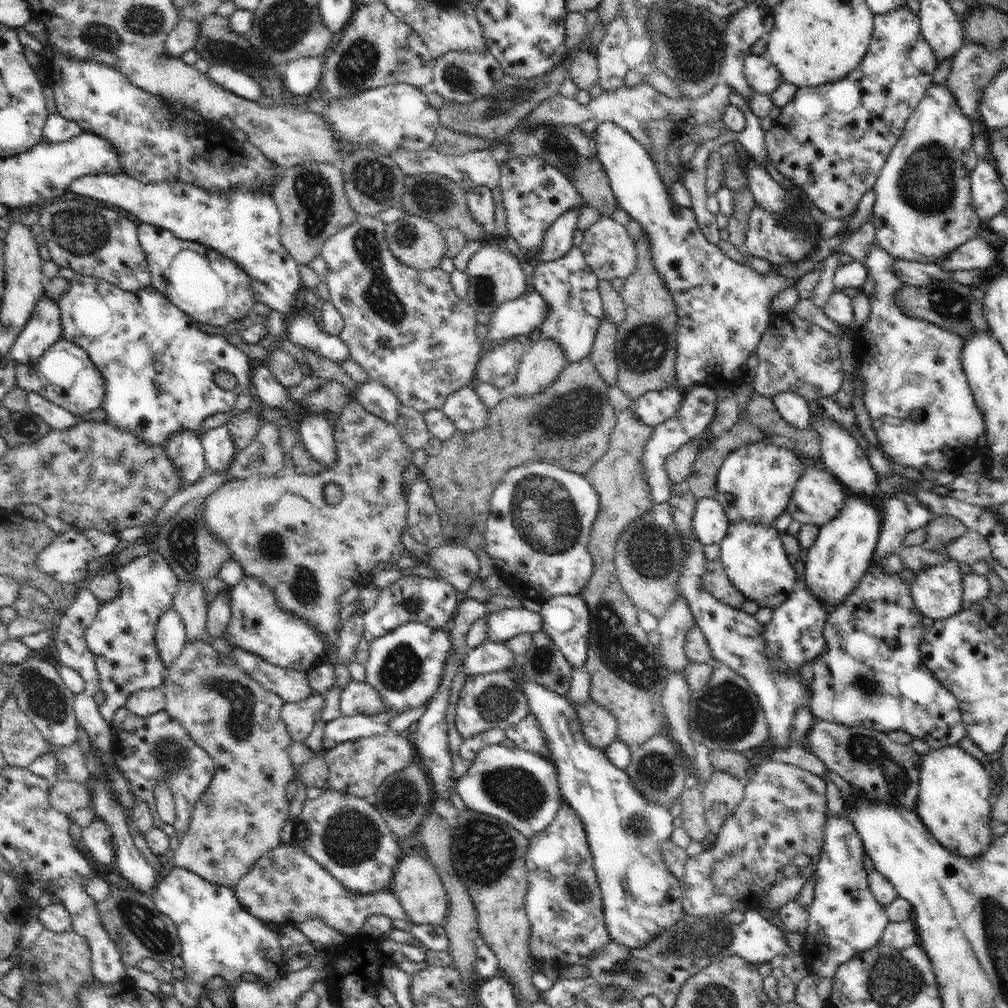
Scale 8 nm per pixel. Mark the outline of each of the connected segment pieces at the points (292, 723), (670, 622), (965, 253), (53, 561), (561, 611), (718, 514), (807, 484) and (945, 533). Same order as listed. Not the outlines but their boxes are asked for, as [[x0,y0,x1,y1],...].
[[281,693,326,745],[657,594,695,673],[940,237,998,272],[37,527,121,584],[539,595,590,667],[692,497,729,544],[786,464,848,528],[921,514,968,553]]

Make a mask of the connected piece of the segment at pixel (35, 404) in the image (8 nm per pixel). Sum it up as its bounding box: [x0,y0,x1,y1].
[27,392,79,431]

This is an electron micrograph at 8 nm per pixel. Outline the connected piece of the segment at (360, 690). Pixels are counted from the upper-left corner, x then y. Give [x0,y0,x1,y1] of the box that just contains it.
[340,680,385,717]

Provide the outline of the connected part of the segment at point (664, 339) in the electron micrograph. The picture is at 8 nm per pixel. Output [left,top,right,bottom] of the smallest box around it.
[615,233,677,401]

